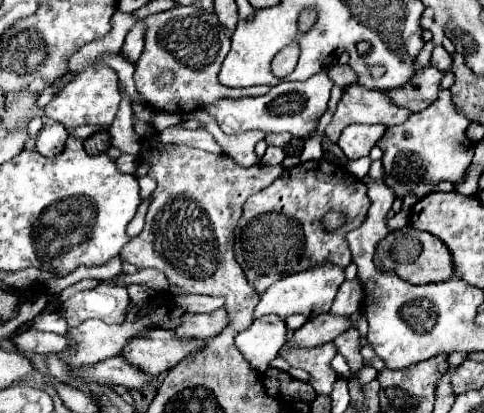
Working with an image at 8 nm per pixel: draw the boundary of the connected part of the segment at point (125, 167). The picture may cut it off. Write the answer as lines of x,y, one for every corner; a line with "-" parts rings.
123,153
123,155
117,159
117,169
119,169
121,173
135,173
137,163
139,163
139,159
137,159
135,155

